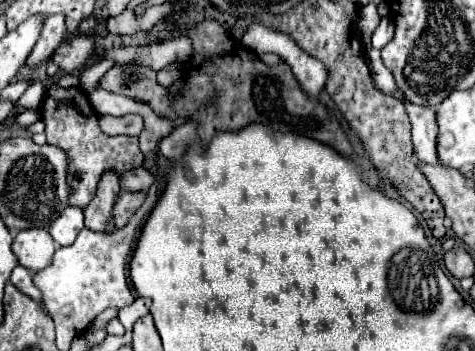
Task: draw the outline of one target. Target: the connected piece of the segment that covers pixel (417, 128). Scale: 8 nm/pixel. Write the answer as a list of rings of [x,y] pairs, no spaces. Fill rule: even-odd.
[[[397,89],[393,96],[404,103],[407,114],[411,118],[413,148],[415,148],[417,160],[425,162],[425,164],[437,164],[439,156],[437,156],[437,150],[435,150],[435,138],[437,138],[435,112],[431,108],[421,108],[421,106],[406,102],[405,95],[400,89]]]

